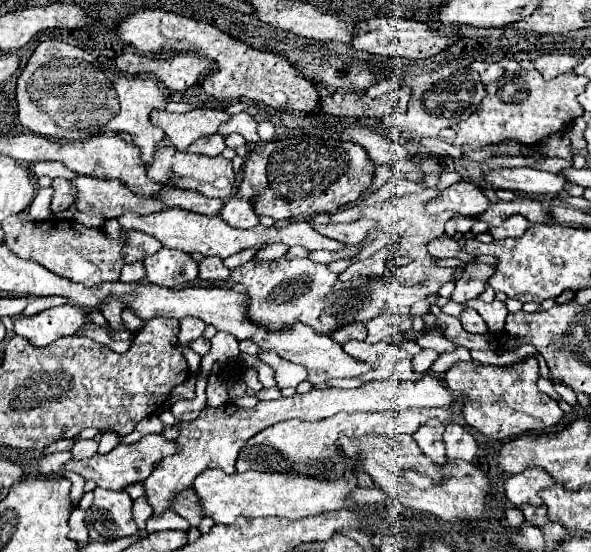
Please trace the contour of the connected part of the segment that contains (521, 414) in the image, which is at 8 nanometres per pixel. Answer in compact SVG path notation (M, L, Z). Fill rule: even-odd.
M525 359L515 367L491 367L475 361L457 363L445 373L445 383L463 399L463 417L469 427L495 439L507 441L527 431L539 433L563 423L563 409L537 387L539 367L535 359Z

